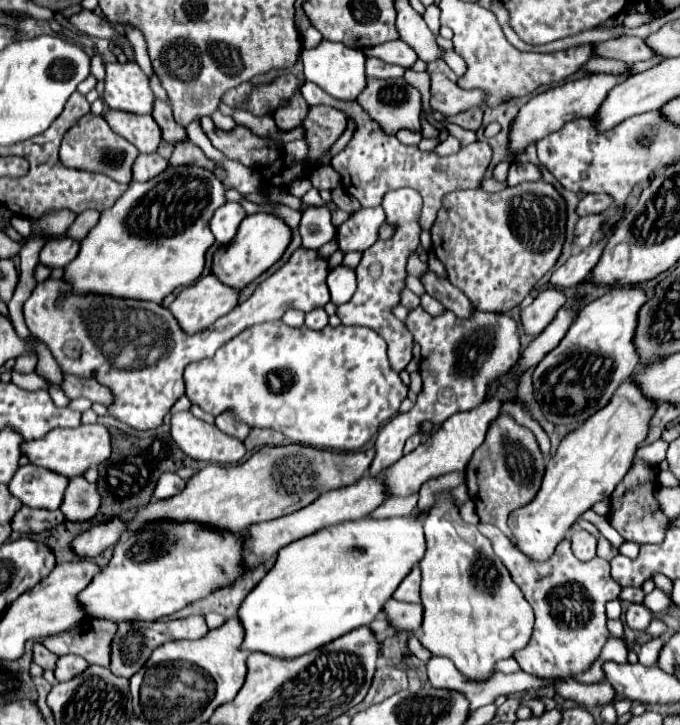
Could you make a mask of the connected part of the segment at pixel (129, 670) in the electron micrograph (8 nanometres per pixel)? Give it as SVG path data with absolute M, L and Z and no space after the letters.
M188 616L182 620L168 620L168 622L120 622L118 624L118 632L114 636L112 642L112 664L110 670L116 676L124 676L130 678L132 674L136 674L144 662L148 660L148 656L152 654L152 650L168 640L180 640L180 638L202 638L208 632L206 622L202 616Z

